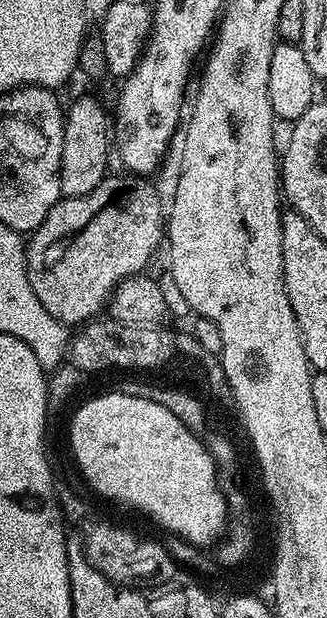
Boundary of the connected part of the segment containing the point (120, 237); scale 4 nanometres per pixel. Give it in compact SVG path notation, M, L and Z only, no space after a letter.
M123 175L124 177L105 176L102 183L98 183L98 187L94 187L94 191L90 191L81 197L61 196L57 205L50 207L50 211L46 215L46 219L42 219L42 223L34 230L26 241L26 256L28 258L28 278L30 279L30 287L34 287L34 295L38 295L38 303L42 303L42 307L46 307L46 311L50 311L50 315L54 315L54 319L58 319L63 325L69 327L80 327L85 323L99 318L105 312L106 306L111 298L113 291L121 281L125 281L127 277L135 277L143 274L144 269L152 261L152 256L156 253L156 248L161 248L162 242L166 237L166 209L160 206L160 193L151 185L151 180L145 179L140 175Z

